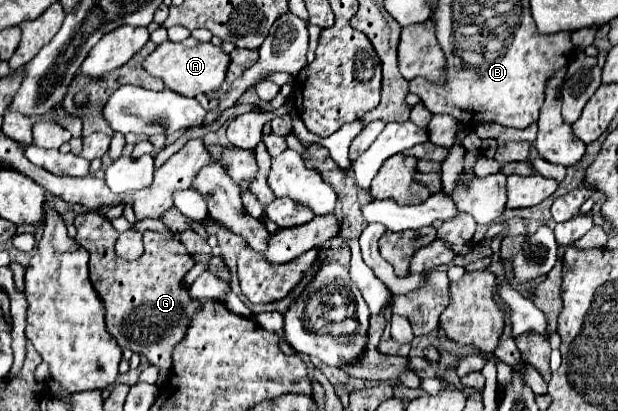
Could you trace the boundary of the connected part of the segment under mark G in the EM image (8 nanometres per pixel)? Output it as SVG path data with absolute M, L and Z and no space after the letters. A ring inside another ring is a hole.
M92 211L80 213L76 217L74 225L78 229L78 233L74 237L76 243L80 243L80 247L84 247L90 253L90 261L88 261L90 281L92 281L96 295L104 303L104 309L106 309L104 319L106 319L108 333L116 341L122 341L122 345L126 349L138 351L140 355L146 355L152 365L158 365L160 367L158 385L162 385L164 379L168 379L170 369L172 369L172 349L184 337L184 331L188 329L192 315L196 315L196 311L200 311L200 303L188 297L188 289L180 287L182 277L194 267L192 257L188 255L186 247L176 237L166 239L164 235L160 235L156 231L144 231L144 255L136 261L126 261L126 259L120 259L114 251L114 243L118 239L118 233L112 231L112 223L104 215L92 213Z

